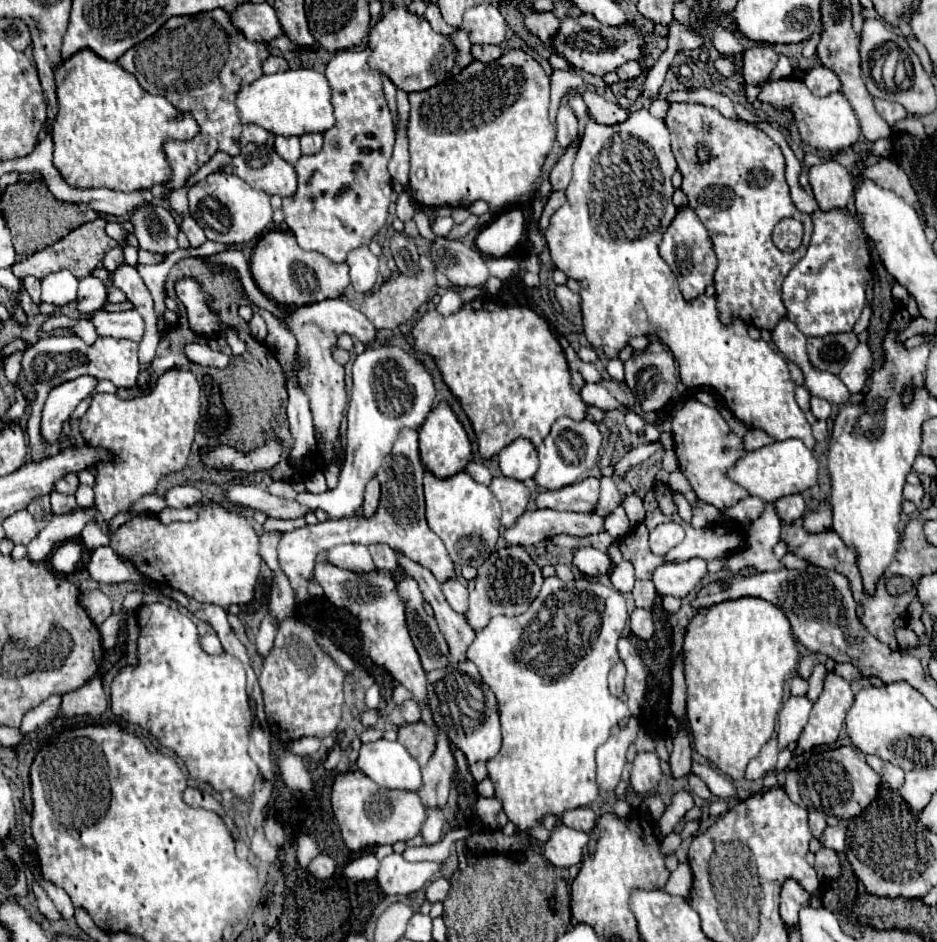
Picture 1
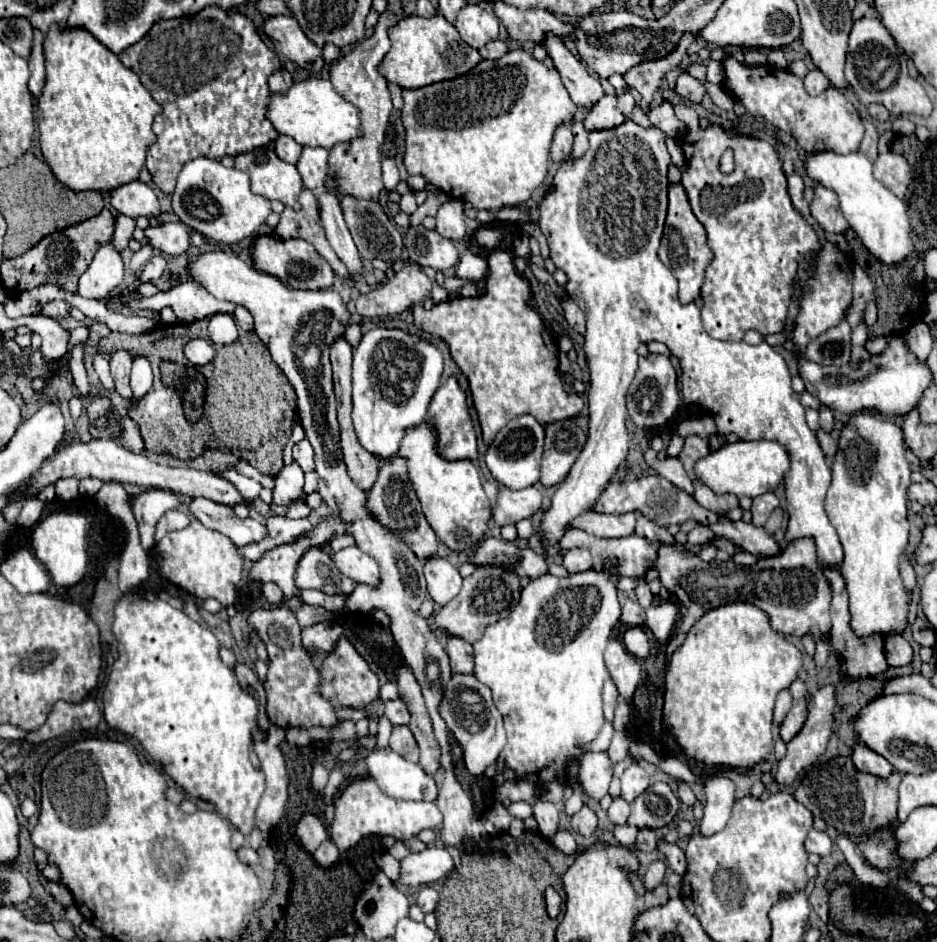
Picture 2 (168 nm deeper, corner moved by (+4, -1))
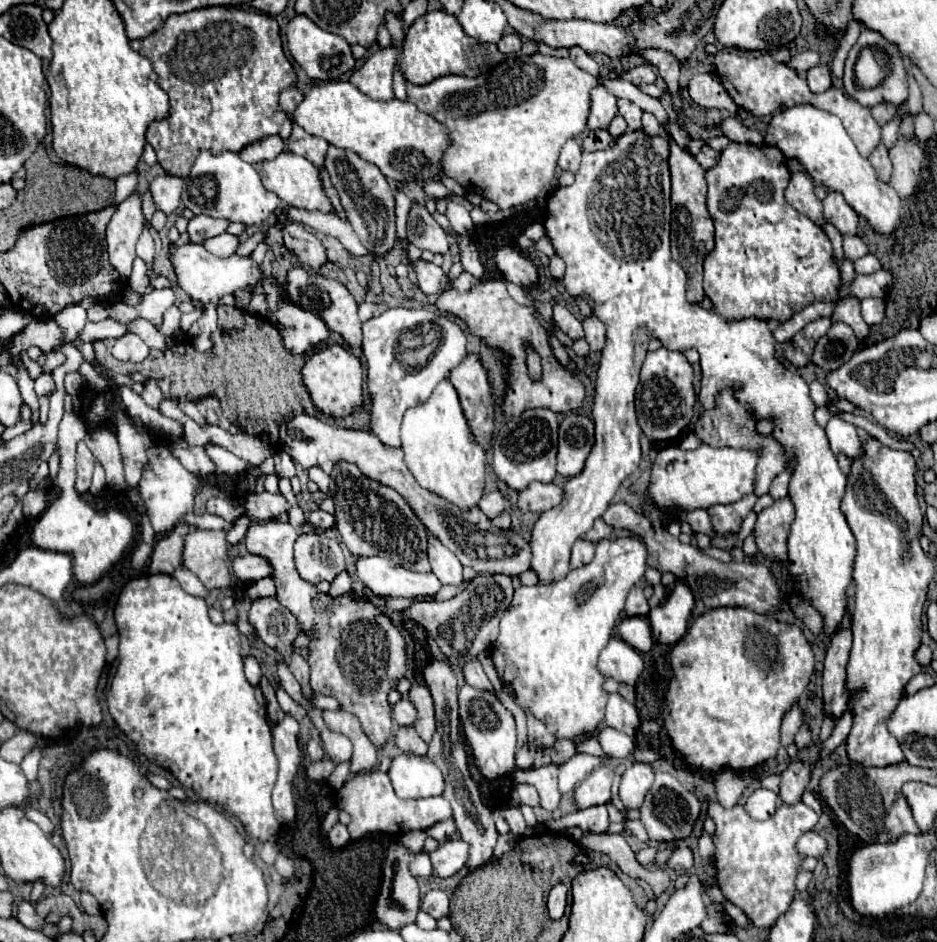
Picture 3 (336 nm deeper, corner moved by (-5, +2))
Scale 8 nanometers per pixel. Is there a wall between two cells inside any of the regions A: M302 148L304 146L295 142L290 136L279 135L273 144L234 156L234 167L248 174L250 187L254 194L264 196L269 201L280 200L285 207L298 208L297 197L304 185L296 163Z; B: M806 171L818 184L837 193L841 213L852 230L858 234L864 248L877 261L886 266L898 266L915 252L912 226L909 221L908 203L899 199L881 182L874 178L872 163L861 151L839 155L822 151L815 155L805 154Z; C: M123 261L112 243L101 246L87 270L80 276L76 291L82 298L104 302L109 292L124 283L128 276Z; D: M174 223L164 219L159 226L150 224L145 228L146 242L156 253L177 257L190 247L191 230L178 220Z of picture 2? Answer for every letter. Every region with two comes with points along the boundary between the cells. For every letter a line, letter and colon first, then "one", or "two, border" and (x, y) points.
A: two, border (273, 144), (274, 151), (284, 161), (295, 165)
B: one
C: one
D: one

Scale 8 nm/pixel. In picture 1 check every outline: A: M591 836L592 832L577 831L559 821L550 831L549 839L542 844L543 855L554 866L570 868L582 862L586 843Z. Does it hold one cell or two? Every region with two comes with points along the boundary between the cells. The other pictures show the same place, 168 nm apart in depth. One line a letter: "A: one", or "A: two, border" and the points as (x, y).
A: one

